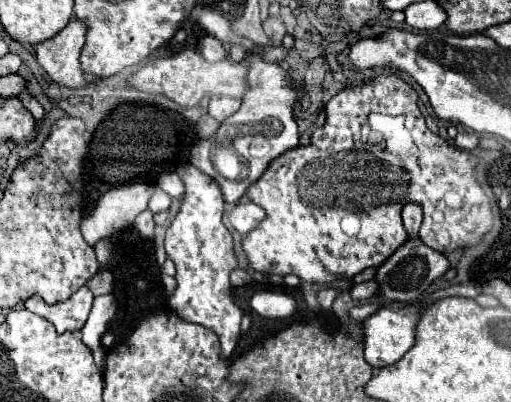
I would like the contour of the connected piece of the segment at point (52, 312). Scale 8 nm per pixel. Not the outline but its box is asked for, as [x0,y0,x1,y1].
[25,287,93,333]

